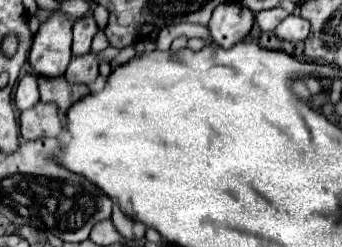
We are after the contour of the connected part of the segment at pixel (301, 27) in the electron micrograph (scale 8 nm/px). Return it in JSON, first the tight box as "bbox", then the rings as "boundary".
{"bbox":[274,16,310,40],"boundary":[[[288,16],[286,20],[282,20],[282,24],[278,24],[274,34],[282,40],[306,40],[306,36],[310,34],[310,22],[302,20],[300,16]]]}

